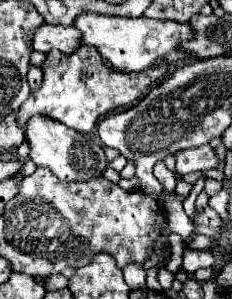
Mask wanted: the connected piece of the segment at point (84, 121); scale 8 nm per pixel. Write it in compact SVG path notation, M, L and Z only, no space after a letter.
M80 46L72 54L64 54L60 50L52 50L48 54L48 60L42 66L44 70L44 80L38 90L30 94L30 98L20 106L18 110L18 124L24 128L28 118L36 112L42 112L46 116L54 116L54 120L64 122L68 128L80 130L80 132L90 132L98 120L108 114L114 108L136 104L142 96L144 90L140 88L140 78L142 74L134 72L120 72L108 66L100 52L94 46Z

